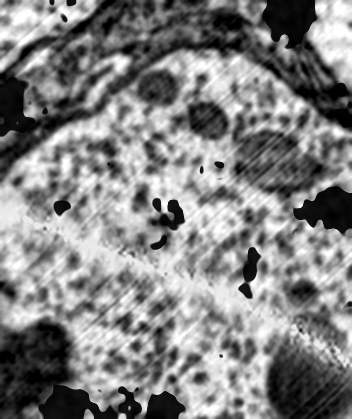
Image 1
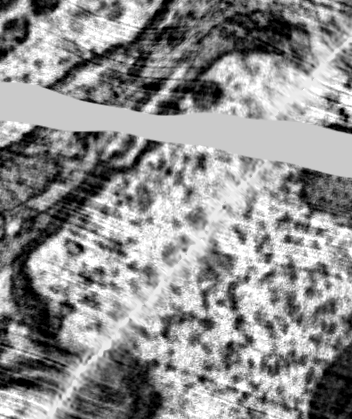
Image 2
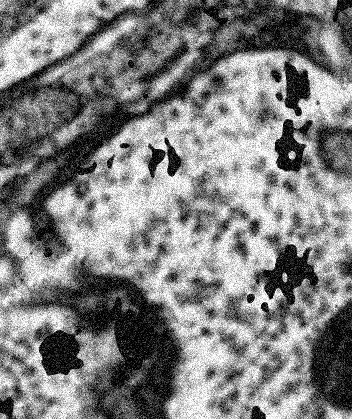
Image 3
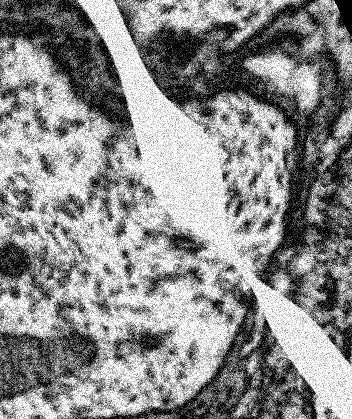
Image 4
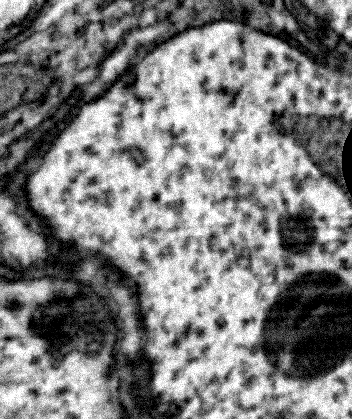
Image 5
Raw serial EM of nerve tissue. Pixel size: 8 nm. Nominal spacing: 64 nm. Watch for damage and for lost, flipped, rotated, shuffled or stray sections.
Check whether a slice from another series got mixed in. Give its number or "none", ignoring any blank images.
none

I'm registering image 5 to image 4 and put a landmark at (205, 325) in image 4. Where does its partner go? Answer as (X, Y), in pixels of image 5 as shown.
(173, 73)

